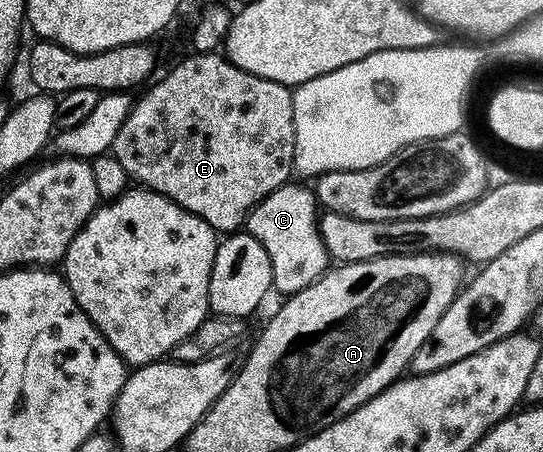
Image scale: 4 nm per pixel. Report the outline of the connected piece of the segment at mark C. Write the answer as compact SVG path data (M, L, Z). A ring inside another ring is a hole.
M287 183L281 185L272 195L259 201L255 209L246 218L245 232L255 237L268 251L275 290L289 295L308 287L317 277L321 277L331 264L332 258L326 252L324 243L318 234L320 206L314 196L313 188Z

